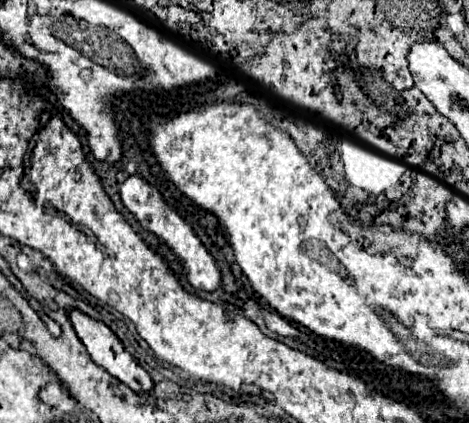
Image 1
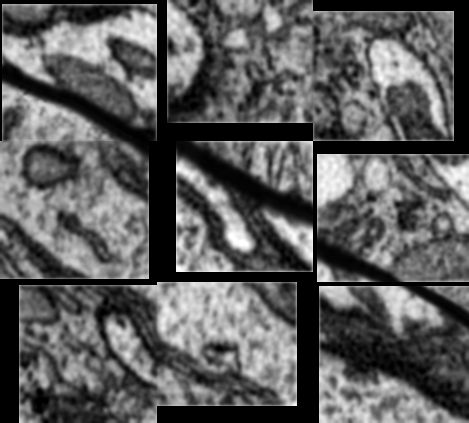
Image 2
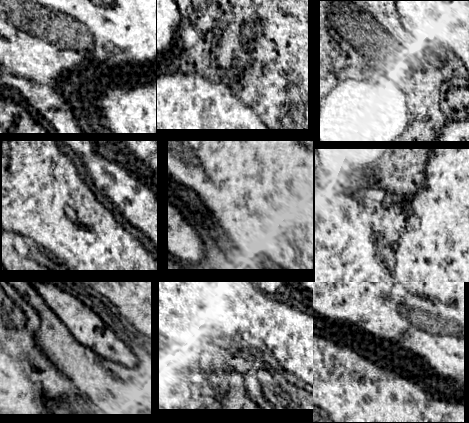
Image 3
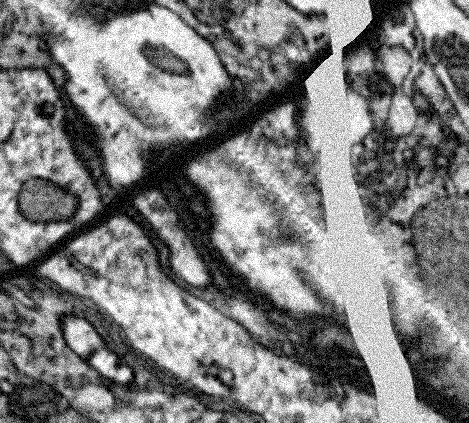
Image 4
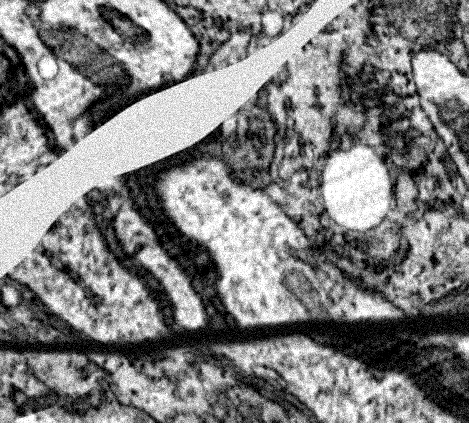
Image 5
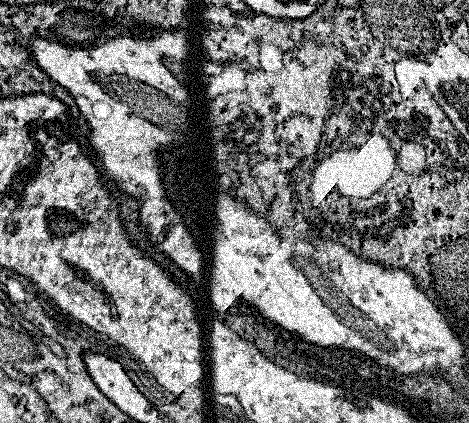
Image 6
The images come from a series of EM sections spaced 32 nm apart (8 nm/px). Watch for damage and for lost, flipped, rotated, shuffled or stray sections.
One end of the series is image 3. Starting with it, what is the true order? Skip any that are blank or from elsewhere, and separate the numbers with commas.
3, 1, 5, 6, 2, 4

